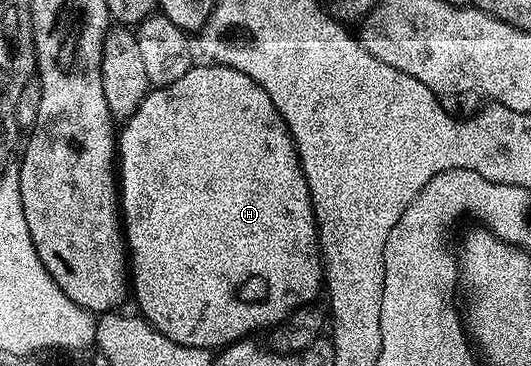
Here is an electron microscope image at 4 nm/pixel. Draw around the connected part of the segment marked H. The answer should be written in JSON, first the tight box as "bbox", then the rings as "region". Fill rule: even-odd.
{"bbox":[115,63,323,349],"region":[[[217,63],[194,65],[190,71],[183,73],[183,77],[179,77],[179,81],[175,81],[166,87],[150,90],[149,95],[143,97],[139,109],[135,109],[131,113],[131,117],[120,124],[116,136],[117,158],[115,160],[115,170],[119,176],[119,214],[125,232],[127,266],[131,276],[131,295],[135,300],[135,303],[137,299],[138,309],[136,308],[136,310],[139,312],[140,318],[149,322],[149,324],[151,324],[159,333],[163,333],[163,337],[171,337],[171,341],[175,341],[179,345],[204,347],[206,349],[220,349],[257,333],[253,331],[261,331],[264,327],[267,327],[266,329],[277,327],[288,318],[293,310],[297,310],[300,307],[304,307],[314,302],[313,298],[316,297],[317,290],[320,292],[323,287],[323,274],[320,245],[317,241],[317,218],[313,212],[313,202],[311,201],[311,193],[309,192],[310,188],[305,180],[305,174],[301,168],[301,162],[297,156],[297,150],[293,144],[293,138],[287,129],[287,125],[283,121],[283,117],[275,109],[271,97],[267,97],[267,93],[263,93],[263,89],[259,85],[255,85],[255,81],[251,81],[251,77],[247,77],[247,73],[239,73],[239,69],[221,67]]]}

